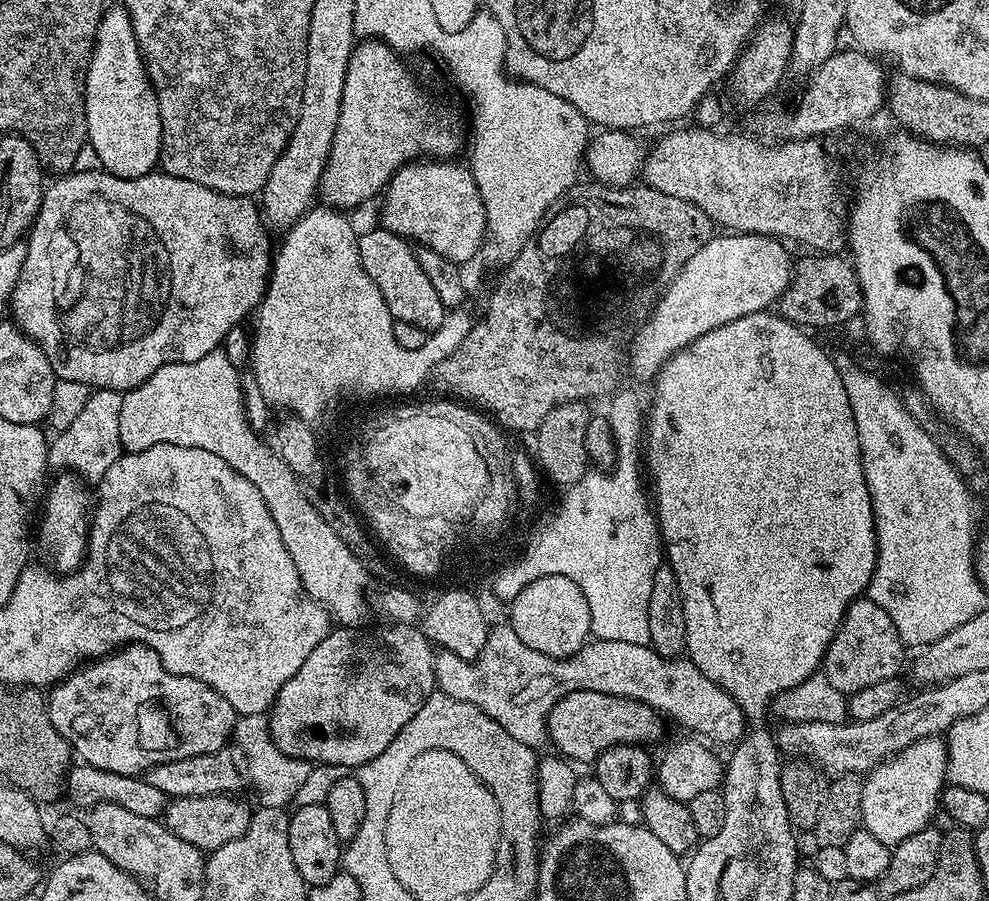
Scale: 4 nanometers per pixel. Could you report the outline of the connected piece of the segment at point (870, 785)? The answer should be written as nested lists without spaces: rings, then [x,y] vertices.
[[[927,736],[925,740],[919,740],[909,746],[905,752],[899,752],[898,755],[892,757],[891,760],[884,760],[873,768],[871,772],[867,773],[863,777],[864,789],[862,790],[862,814],[860,815],[862,821],[862,827],[866,829],[870,834],[874,834],[874,838],[878,838],[878,842],[889,846],[895,846],[898,842],[902,842],[902,838],[910,838],[910,834],[918,834],[918,830],[929,827],[933,823],[932,815],[938,812],[940,808],[940,793],[944,791],[946,787],[946,781],[948,779],[948,746],[947,743],[940,736]]]

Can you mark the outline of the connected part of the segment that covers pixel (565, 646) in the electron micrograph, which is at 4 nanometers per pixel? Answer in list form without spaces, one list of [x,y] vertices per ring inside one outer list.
[[[565,575],[538,578],[526,585],[509,603],[508,623],[522,642],[548,657],[564,659],[572,656],[587,643],[592,619],[586,596],[576,582]]]

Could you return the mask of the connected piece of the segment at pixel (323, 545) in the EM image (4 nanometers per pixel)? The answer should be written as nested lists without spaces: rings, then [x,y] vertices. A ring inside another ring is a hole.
[[[222,348],[211,351],[203,358],[192,363],[168,363],[159,367],[144,383],[123,393],[122,409],[119,415],[119,438],[124,452],[140,453],[152,445],[194,446],[207,450],[222,458],[236,472],[251,482],[263,496],[267,508],[278,526],[282,542],[287,552],[294,558],[295,568],[305,593],[323,605],[329,615],[341,625],[352,626],[357,623],[356,609],[364,596],[364,588],[370,582],[368,572],[361,566],[358,558],[351,554],[338,534],[323,522],[299,479],[293,474],[281,457],[271,452],[257,431],[249,426],[244,414],[241,375],[239,369],[228,360]]]

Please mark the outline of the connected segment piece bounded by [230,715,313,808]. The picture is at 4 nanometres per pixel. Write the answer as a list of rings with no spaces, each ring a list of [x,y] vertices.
[[[246,715],[237,719],[230,737],[232,757],[237,771],[254,786],[258,792],[257,803],[263,808],[284,808],[288,806],[309,780],[313,765],[307,760],[294,759],[278,750],[269,734],[265,715]]]

